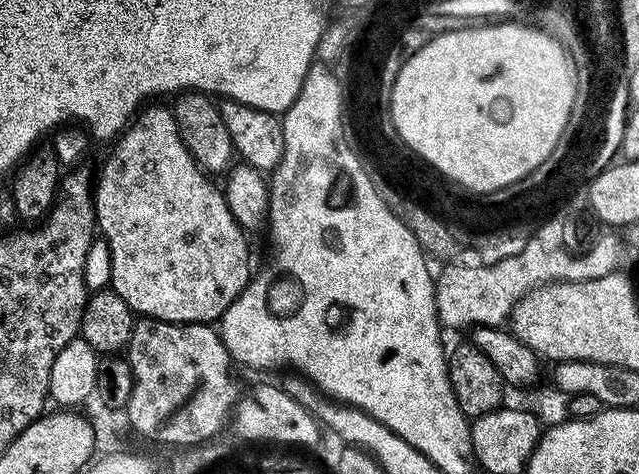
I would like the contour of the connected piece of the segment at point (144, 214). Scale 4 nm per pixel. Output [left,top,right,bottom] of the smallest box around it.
[93,104,253,324]

